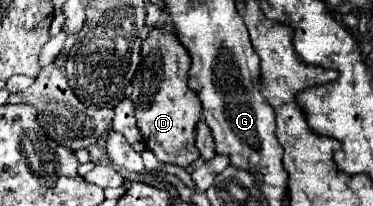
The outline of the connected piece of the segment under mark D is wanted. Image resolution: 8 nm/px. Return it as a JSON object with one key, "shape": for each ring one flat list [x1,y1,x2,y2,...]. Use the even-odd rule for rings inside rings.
{"shape":[[154,26,148,30,142,42,140,56,142,62,132,80,132,102,146,148,152,150,162,162,188,168,200,156,194,144,194,132,202,110,202,102,190,92,190,86,186,84,186,76,190,72,190,54,186,54,186,48,178,44,178,36,174,36,172,26]]}

